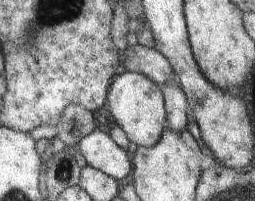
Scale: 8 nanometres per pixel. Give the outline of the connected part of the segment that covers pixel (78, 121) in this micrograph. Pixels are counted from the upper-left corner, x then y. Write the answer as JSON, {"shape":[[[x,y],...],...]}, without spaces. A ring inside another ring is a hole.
{"shape":[[[80,104],[68,106],[57,125],[57,137],[66,145],[78,145],[87,135],[97,130],[95,113]]]}

